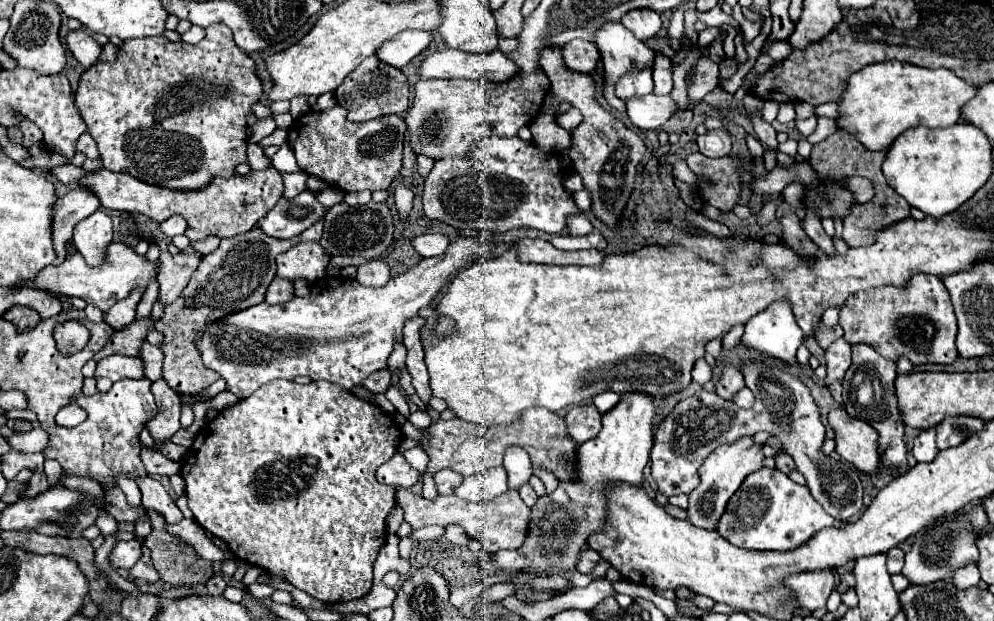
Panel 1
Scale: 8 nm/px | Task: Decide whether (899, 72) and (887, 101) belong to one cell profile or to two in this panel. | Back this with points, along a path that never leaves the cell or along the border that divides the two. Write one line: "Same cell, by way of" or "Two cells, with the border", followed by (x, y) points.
Same cell, by way of (890, 76)

